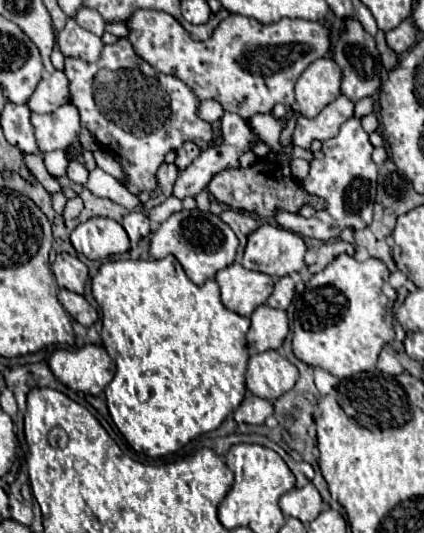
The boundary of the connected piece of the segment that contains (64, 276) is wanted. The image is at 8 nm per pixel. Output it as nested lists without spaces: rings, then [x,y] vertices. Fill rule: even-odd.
[[[61,253],[61,255],[57,255],[51,269],[53,269],[57,285],[61,289],[83,295],[83,287],[87,281],[87,267],[77,257],[73,257],[69,253]]]

